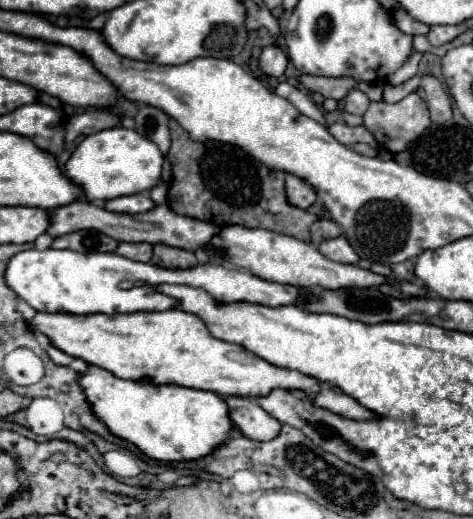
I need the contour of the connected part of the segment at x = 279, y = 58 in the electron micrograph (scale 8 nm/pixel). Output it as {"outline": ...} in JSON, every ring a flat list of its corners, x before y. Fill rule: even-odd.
{"outline":[[268,46,268,48,262,50,260,70,264,74,274,76,274,78,280,78,284,74,284,70,286,70,286,64,288,64,288,56,278,46]]}

